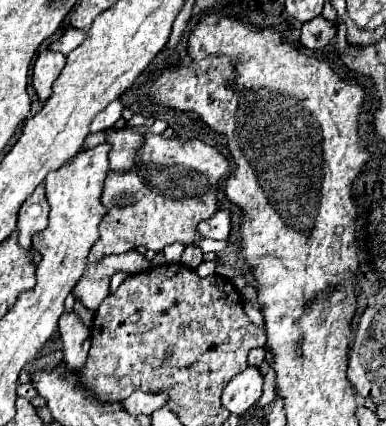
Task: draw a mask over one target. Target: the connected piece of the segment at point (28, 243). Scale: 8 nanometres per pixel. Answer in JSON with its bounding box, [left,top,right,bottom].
[16,184,50,266]

